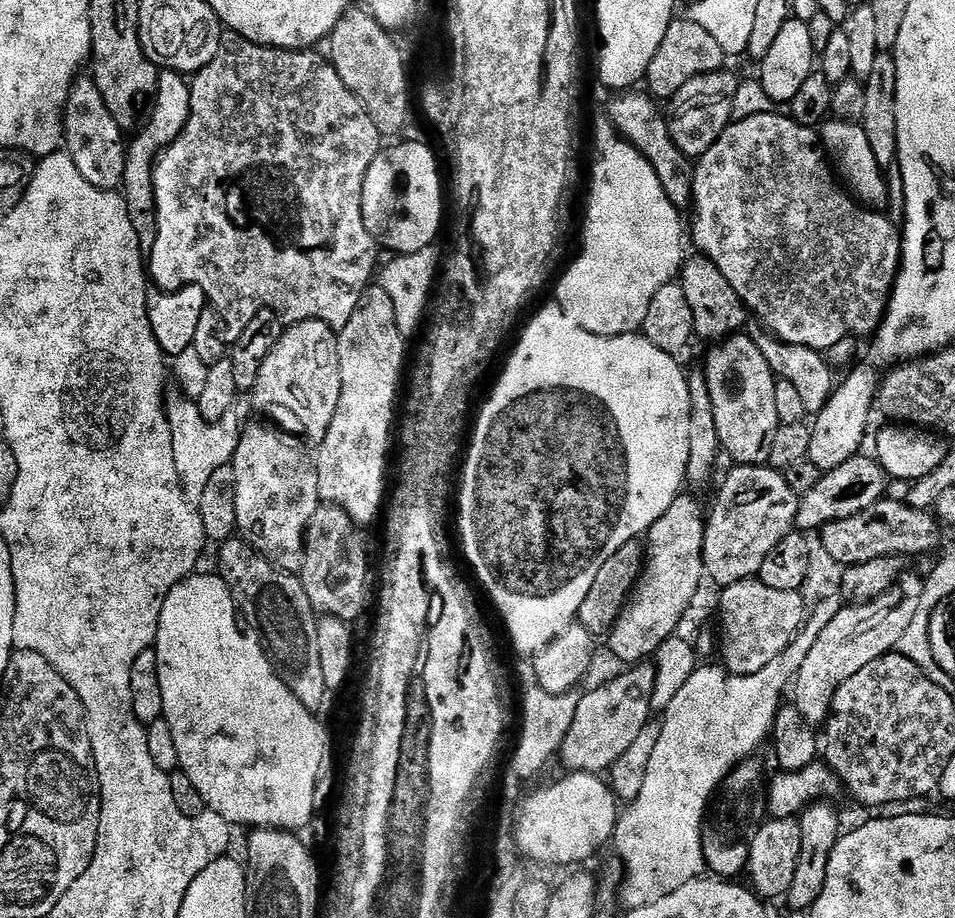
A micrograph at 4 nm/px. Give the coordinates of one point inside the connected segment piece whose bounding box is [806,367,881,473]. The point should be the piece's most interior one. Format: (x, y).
(838, 433)

